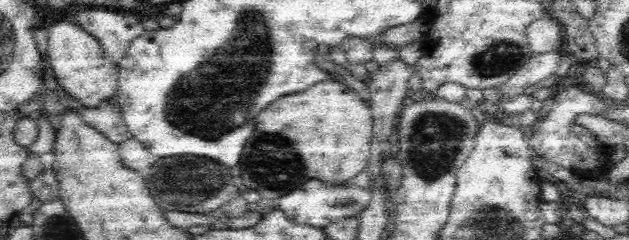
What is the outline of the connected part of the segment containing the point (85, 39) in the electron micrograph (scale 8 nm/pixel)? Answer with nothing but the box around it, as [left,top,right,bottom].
[47,20,118,108]

